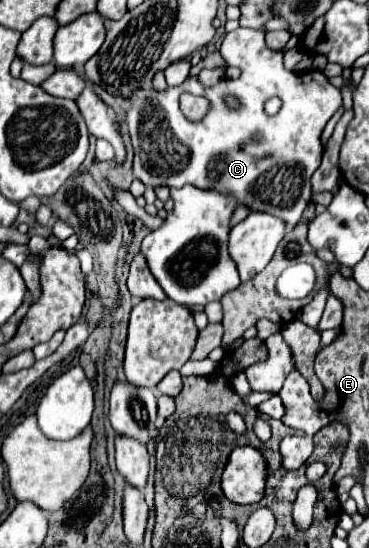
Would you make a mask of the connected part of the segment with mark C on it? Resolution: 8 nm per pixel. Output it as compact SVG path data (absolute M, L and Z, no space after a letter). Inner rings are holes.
M238 28L234 32L228 32L222 42L220 54L230 66L238 66L242 70L238 80L222 80L216 86L202 86L198 82L198 76L190 76L176 88L166 88L162 92L154 90L152 86L138 88L134 96L128 98L130 110L126 112L126 124L130 128L130 140L134 148L134 176L152 188L164 184L168 188L180 188L184 184L194 184L198 188L216 188L224 194L236 196L238 202L250 206L252 212L268 212L272 216L280 216L288 224L288 230L292 230L300 222L302 212L310 202L310 178L320 166L322 154L320 136L328 120L342 106L342 94L328 82L328 78L324 78L324 72L312 70L296 74L286 70L282 64L282 54L266 46L262 30ZM184 92L210 100L210 110L202 120L192 122L186 120L184 114L180 114L178 98ZM224 94L238 96L242 104L240 110L228 108L224 104ZM272 96L278 96L284 104L276 116L266 116L264 102Z

